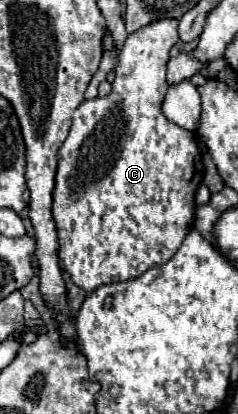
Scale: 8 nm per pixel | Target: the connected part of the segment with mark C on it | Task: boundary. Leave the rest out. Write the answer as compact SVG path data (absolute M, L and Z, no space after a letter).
M165 19L165 21L153 21L151 25L137 29L135 33L127 35L127 41L119 53L117 59L117 67L115 67L115 79L113 79L113 89L107 97L95 97L89 101L83 101L75 113L73 113L73 125L71 131L63 143L63 147L59 149L59 165L57 165L57 175L55 175L55 189L53 189L53 205L51 205L51 213L53 213L53 221L55 221L55 229L57 229L57 243L59 243L59 265L61 269L65 269L73 283L79 285L81 289L85 289L87 293L93 293L97 287L101 285L109 285L109 283L119 283L119 281L127 281L133 277L143 275L149 267L161 265L165 261L169 261L177 249L181 247L183 239L187 237L187 233L193 227L195 221L195 191L203 181L203 161L201 161L201 151L199 151L199 141L197 135L193 131L181 129L179 125L171 123L163 113L161 113L161 101L167 93L167 81L165 81L165 69L167 69L167 61L169 61L169 49L177 43L179 35L177 35L177 21L175 19Z

